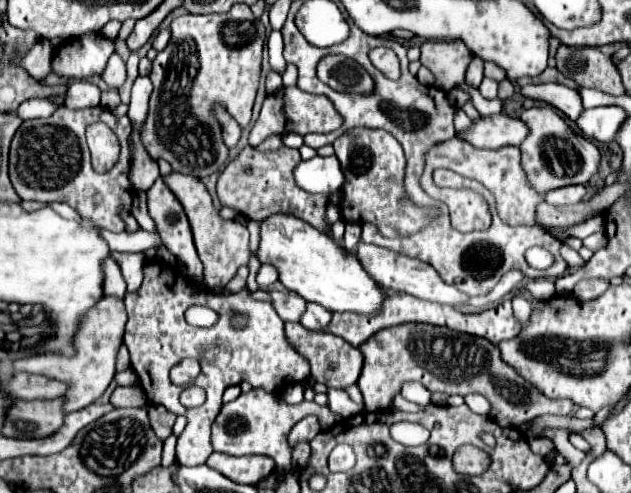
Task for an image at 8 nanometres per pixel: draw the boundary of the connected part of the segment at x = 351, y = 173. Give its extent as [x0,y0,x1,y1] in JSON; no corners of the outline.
[334,128,436,238]

